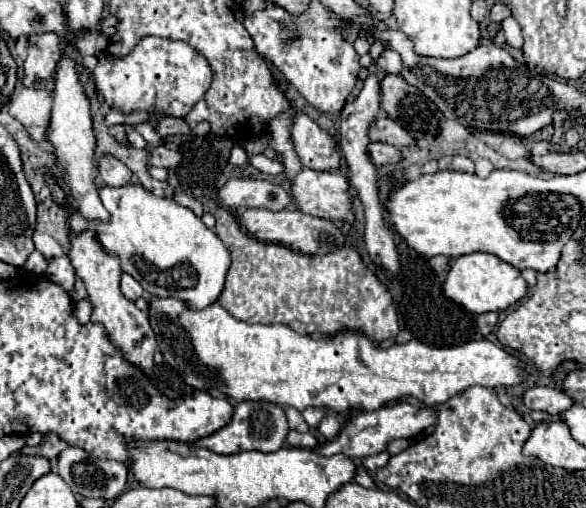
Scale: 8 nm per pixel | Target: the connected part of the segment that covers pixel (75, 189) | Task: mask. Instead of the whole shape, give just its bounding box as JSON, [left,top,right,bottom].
[48,58,108,220]

